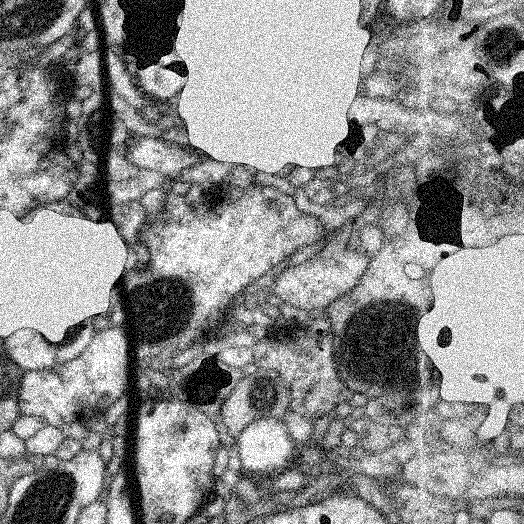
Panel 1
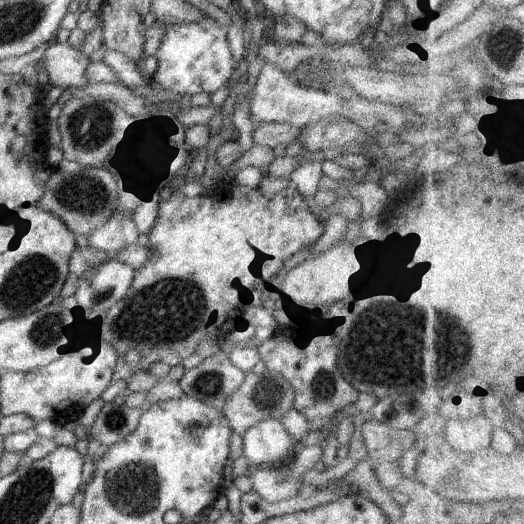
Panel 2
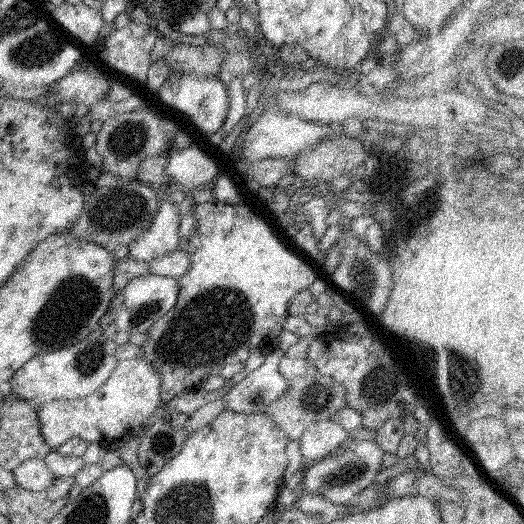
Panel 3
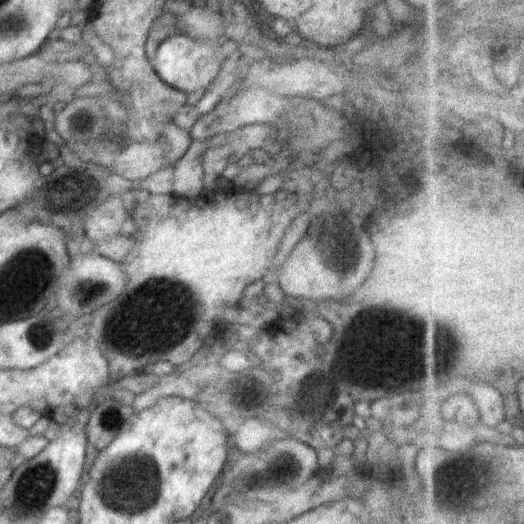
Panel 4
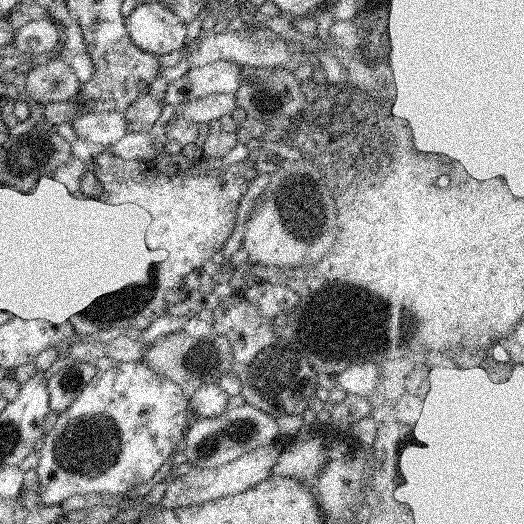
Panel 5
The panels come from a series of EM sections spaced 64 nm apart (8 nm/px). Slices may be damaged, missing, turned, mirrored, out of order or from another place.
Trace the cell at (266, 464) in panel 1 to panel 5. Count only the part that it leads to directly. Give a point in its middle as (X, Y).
(210, 401)

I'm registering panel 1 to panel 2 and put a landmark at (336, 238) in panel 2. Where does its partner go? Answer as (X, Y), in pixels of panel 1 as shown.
(325, 238)

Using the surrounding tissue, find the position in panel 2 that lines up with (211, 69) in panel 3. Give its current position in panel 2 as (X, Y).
(209, 30)

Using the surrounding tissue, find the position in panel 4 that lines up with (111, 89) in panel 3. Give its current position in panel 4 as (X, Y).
(75, 72)

